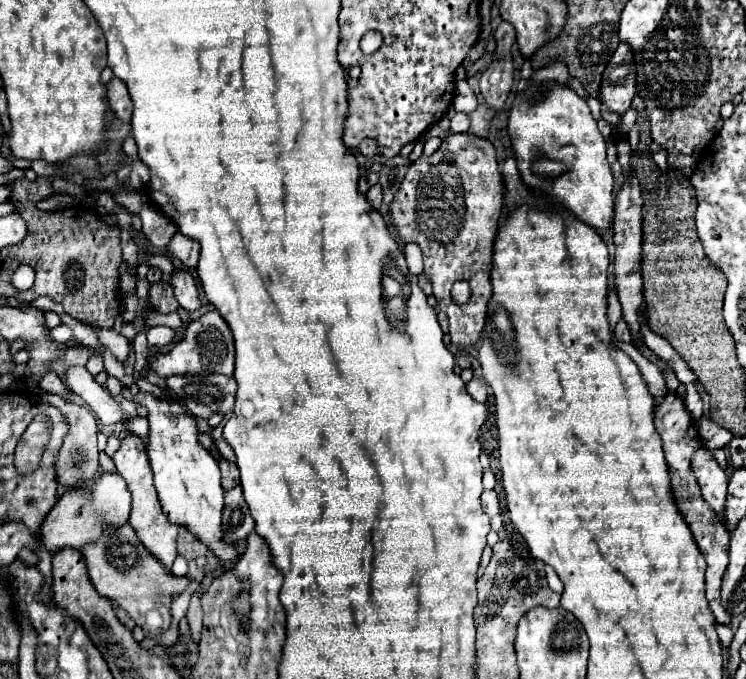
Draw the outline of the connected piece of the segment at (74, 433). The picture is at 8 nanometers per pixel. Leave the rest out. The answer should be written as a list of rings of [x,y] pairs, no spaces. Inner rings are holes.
[[[34,389],[32,397],[34,395],[38,395],[42,401],[48,401],[48,403],[56,405],[64,413],[64,417],[70,425],[70,429],[64,437],[64,443],[60,447],[60,455],[56,459],[56,479],[58,479],[58,483],[66,485],[66,487],[72,487],[82,479],[94,479],[100,473],[100,467],[98,467],[98,447],[96,447],[96,431],[98,429],[96,429],[96,419],[92,415],[92,411],[86,409],[86,407],[80,407],[76,403],[66,403],[64,399],[56,397],[56,395],[50,395],[50,393],[44,393],[40,389]]]

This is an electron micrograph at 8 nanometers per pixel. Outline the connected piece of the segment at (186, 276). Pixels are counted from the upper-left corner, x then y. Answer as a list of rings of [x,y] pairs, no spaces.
[[[174,269],[170,275],[170,285],[174,289],[174,295],[176,295],[180,307],[184,307],[186,311],[194,311],[200,307],[198,287],[196,287],[196,283],[188,271]]]

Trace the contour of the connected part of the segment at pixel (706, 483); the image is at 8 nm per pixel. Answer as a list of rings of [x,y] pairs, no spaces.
[[[702,447],[692,457],[692,469],[698,479],[698,485],[702,489],[704,501],[712,507],[712,511],[722,519],[724,517],[724,501],[726,501],[726,487],[728,487],[728,475],[724,469],[718,467],[712,453]]]

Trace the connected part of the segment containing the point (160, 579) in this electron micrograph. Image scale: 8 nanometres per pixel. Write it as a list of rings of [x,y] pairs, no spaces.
[[[130,525],[118,529],[104,529],[104,537],[100,537],[100,541],[96,543],[84,545],[82,555],[86,559],[88,575],[96,591],[122,607],[134,619],[136,625],[144,627],[146,613],[156,611],[162,617],[162,631],[170,627],[172,599],[176,599],[192,583],[192,579],[176,577],[160,561],[156,561],[156,557],[152,557],[152,553],[144,549]]]

